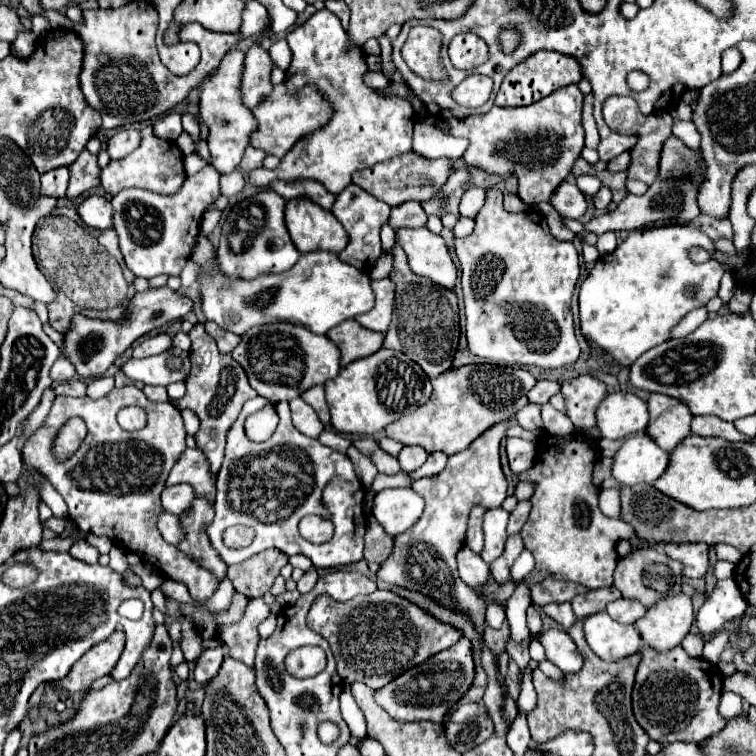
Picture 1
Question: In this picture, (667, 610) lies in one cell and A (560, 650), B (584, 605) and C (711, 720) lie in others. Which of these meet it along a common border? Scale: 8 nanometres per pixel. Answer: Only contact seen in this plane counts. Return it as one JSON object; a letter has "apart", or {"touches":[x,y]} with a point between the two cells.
{"A":"apart","B":"apart","C":{"touches":[657,650]}}

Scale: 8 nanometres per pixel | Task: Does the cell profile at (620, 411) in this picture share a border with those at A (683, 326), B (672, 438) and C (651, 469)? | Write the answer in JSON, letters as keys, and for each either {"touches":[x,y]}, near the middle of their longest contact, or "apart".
{"A":"apart","B":{"touches":[648,416]},"C":{"touches":[633,434]}}

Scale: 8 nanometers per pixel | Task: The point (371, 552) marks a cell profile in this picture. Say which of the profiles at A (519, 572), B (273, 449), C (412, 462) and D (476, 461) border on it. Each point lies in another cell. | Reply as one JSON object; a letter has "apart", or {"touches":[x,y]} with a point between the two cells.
{"A":"apart","B":{"touches":[363,538]},"C":"apart","D":{"touches":[390,553]}}

